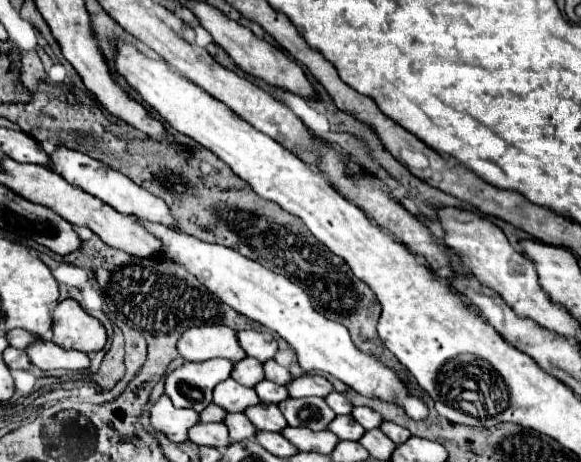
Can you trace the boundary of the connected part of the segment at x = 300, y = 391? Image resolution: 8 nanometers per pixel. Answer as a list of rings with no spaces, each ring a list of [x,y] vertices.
[[[302,376],[302,378],[294,378],[288,392],[292,398],[306,398],[306,396],[318,396],[318,398],[326,398],[330,392],[334,390],[334,386],[322,378],[322,376]]]

